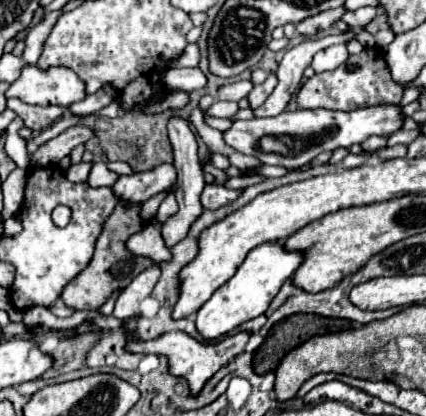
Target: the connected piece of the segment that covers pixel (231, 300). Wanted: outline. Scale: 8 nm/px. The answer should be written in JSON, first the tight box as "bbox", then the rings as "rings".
{"bbox":[195,241,303,339],"rings":[[[269,241],[269,243],[255,247],[247,255],[247,259],[241,263],[237,273],[225,285],[221,285],[211,295],[211,299],[195,313],[197,331],[205,339],[217,339],[217,337],[229,333],[231,329],[239,327],[241,323],[265,313],[269,303],[273,301],[273,297],[279,293],[281,285],[293,277],[293,273],[297,271],[297,267],[301,263],[303,263],[303,253],[301,251],[287,251],[283,243]]]}

